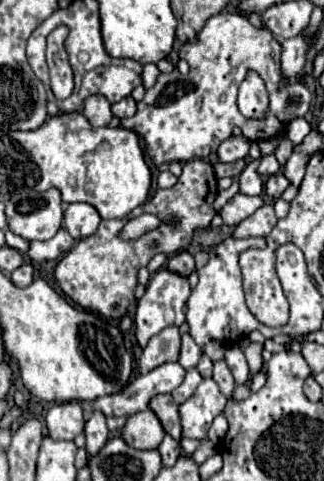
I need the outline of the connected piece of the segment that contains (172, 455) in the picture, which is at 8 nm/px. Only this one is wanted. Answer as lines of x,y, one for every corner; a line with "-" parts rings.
165,435
165,439
163,439
163,443
159,445
159,453
161,453
161,457
163,457
163,465
173,465
177,459
179,459
179,455
181,455
181,447
179,447
179,443
171,437
171,435

